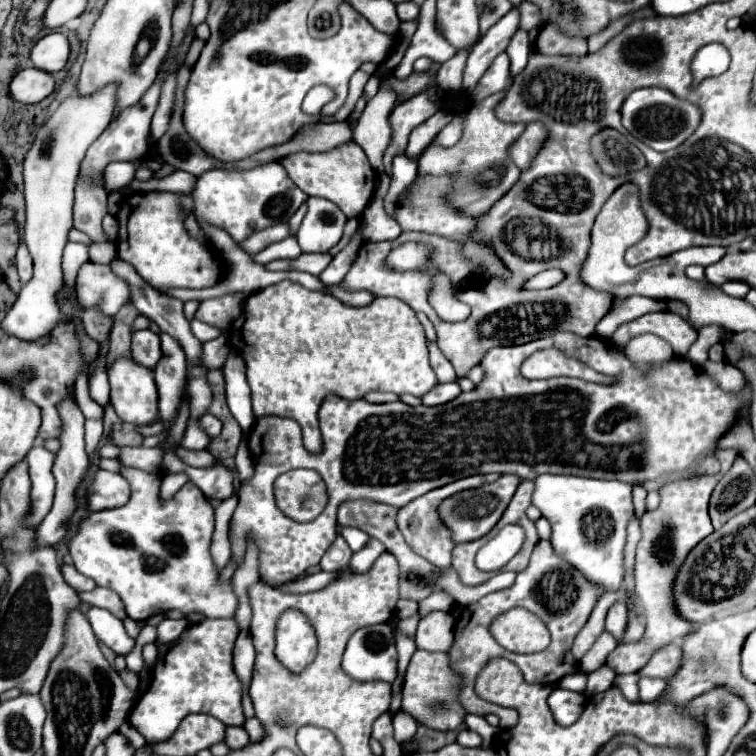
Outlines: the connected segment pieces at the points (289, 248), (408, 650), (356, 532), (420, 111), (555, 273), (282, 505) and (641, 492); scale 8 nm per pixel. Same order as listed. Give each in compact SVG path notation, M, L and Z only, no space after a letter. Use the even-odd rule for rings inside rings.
M287 237L287 239L283 239L283 241L279 241L279 243L271 243L271 247L267 247L267 249L263 249L259 255L255 255L253 259L257 261L257 263L269 263L269 261L275 261L275 259L295 259L295 257L299 257L301 255L301 249L299 249L299 245L297 245L297 241L295 241L295 237Z
M397 633L395 637L397 637L397 651L399 651L399 673L403 675L405 669L407 669L407 665L409 665L411 655L417 649L417 645L415 645L415 639L413 637L407 637L403 633Z
M341 527L339 533L343 535L343 539L345 539L347 545L351 547L351 551L363 549L363 545L367 545L367 541L371 539L365 531L361 531L361 529L357 529L357 527Z
M417 95L407 103L401 103L393 109L389 121L393 127L393 141L385 151L385 171L391 175L391 159L401 154L407 147L411 131L425 123L433 113L437 113L437 105L427 95Z
M547 269L543 273L537 273L535 277L527 279L523 283L523 289L549 289L563 281L563 273L559 269Z
M309 469L287 471L275 481L277 507L293 521L313 521L321 513L323 489L325 483L319 473Z
M635 485L633 487L633 503L635 503L635 515L637 515L637 519L641 519L643 513L647 511L645 509L645 497L647 497L647 491L641 485Z

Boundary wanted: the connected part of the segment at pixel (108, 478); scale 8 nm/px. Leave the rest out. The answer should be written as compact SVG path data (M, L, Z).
M99 469L89 489L89 509L103 511L113 507L123 507L129 501L129 495L131 489L125 477L121 477L119 473L109 473Z

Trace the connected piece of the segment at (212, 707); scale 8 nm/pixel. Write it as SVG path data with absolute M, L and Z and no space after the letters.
M203 619L201 623L189 625L177 641L159 645L149 689L139 697L129 715L129 723L149 745L167 741L191 713L213 715L225 725L243 725L243 685L233 669L233 645L237 635L239 625L235 619Z

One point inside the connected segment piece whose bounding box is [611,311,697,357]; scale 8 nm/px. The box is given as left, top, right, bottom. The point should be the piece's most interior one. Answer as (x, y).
(671, 327)

